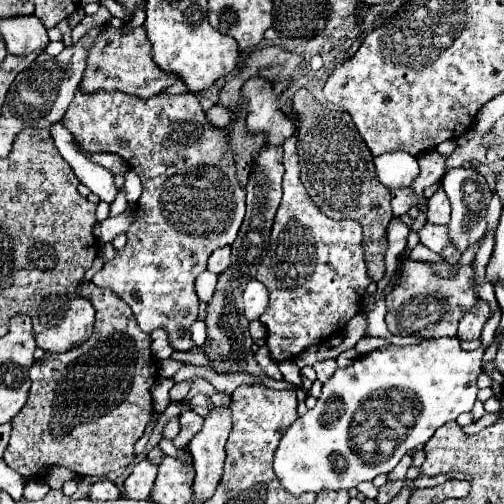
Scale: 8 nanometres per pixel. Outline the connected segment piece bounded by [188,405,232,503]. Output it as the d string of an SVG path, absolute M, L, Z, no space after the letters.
M226 405L210 411L210 415L204 419L202 431L188 445L196 467L194 495L192 495L196 503L208 501L214 495L216 485L222 477L222 467L226 459L224 445L228 441L230 423L232 423L230 409L232 407Z

